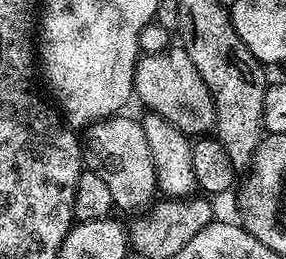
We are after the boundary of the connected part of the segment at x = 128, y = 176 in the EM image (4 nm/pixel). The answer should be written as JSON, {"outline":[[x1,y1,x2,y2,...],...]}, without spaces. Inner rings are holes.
{"outline":[[125,117,106,118,92,123,84,131,83,162,91,172,95,172,95,176,100,176,106,182,113,205,118,211,137,212,148,207,158,193,155,160,151,160,147,132,143,132,140,121,136,117]]}

